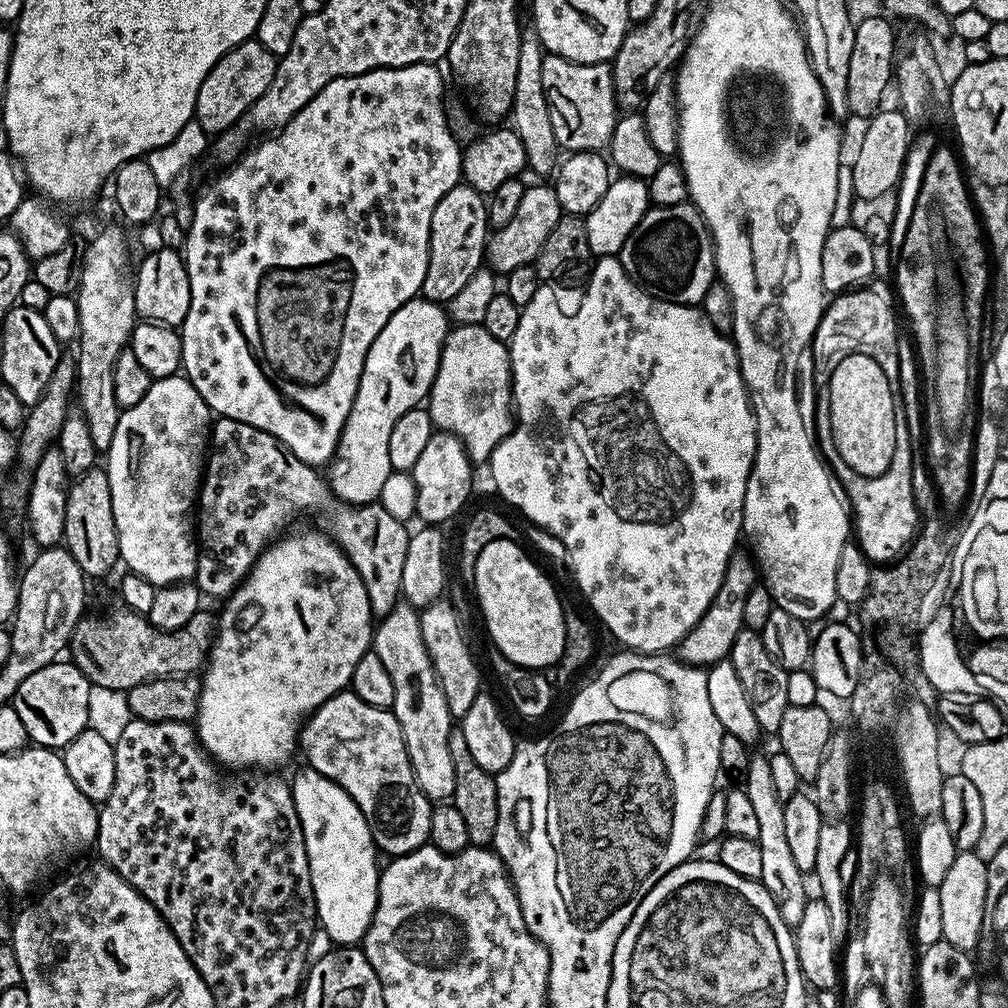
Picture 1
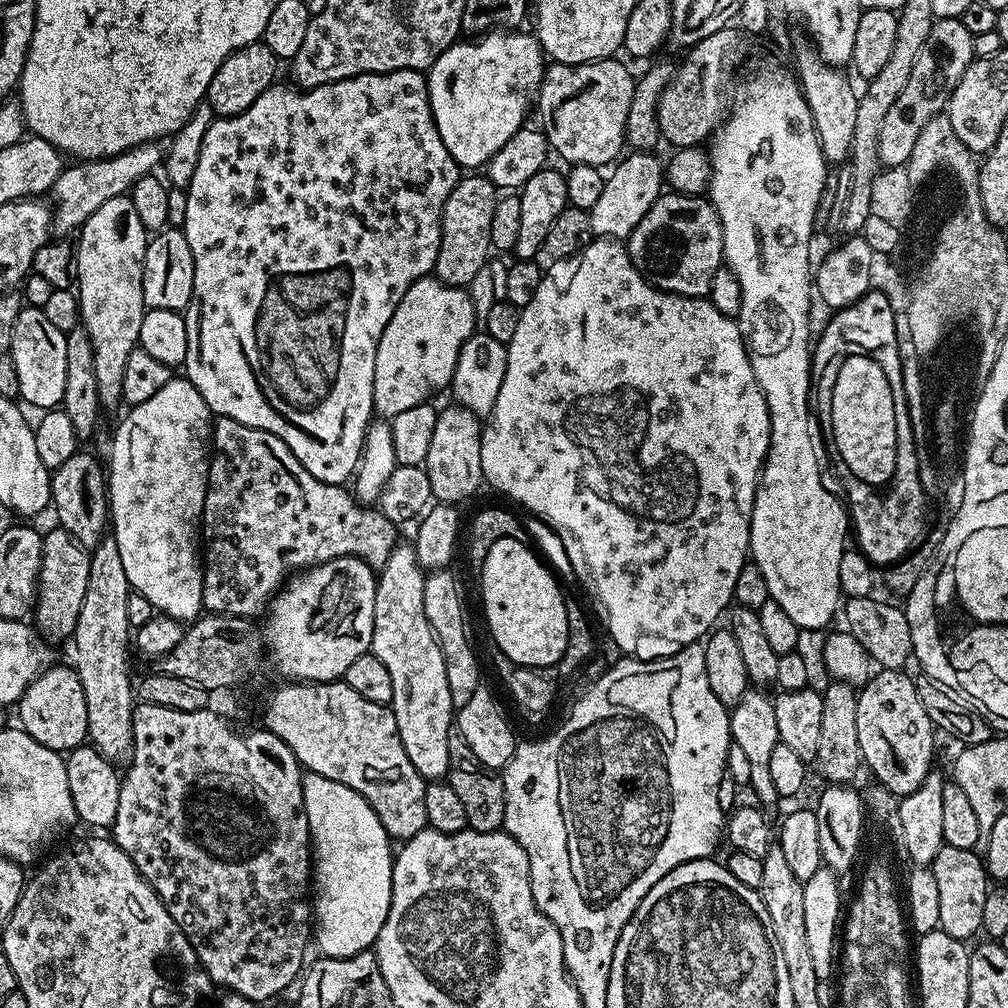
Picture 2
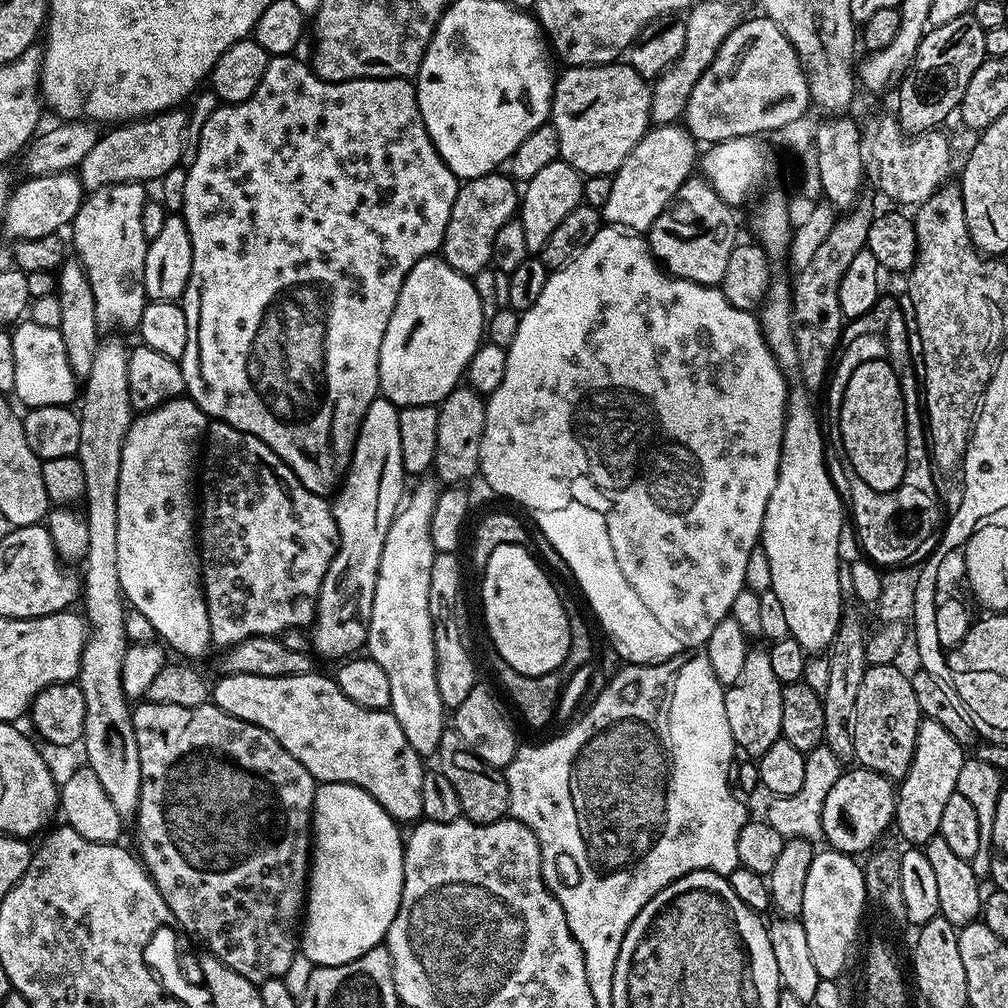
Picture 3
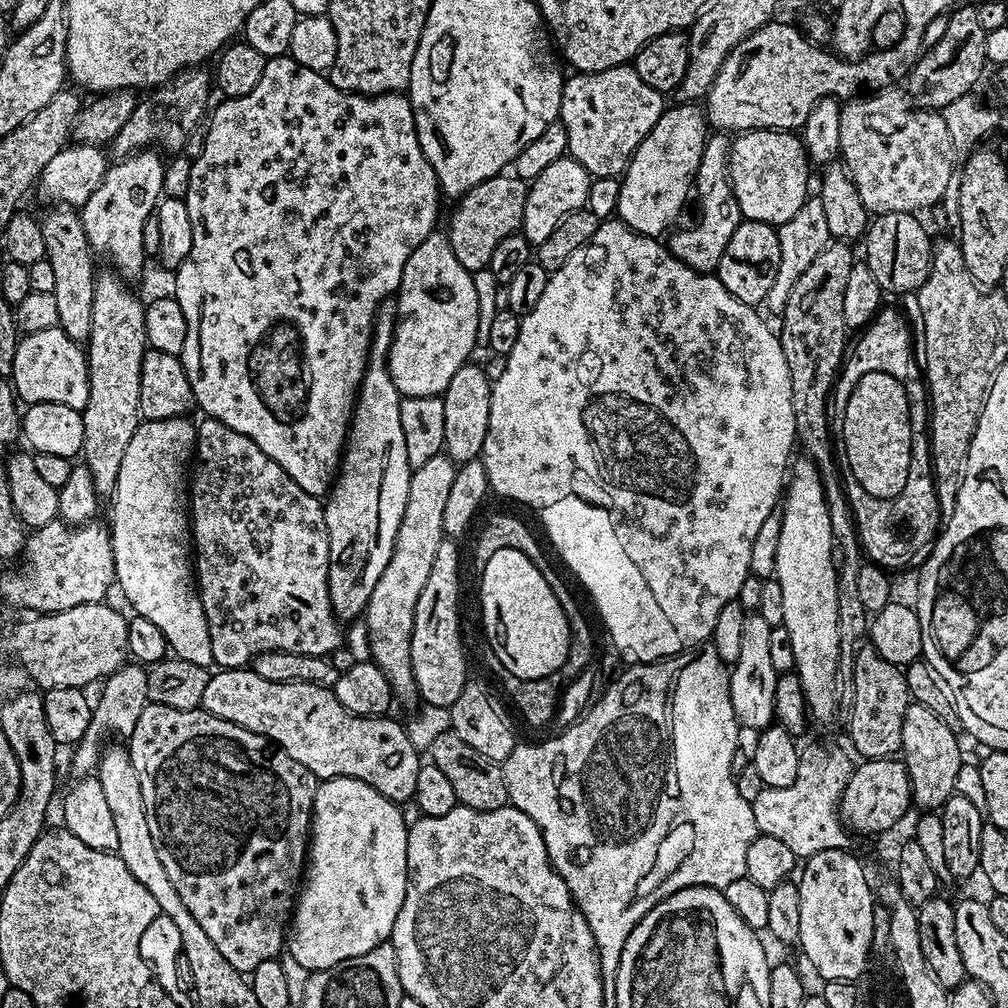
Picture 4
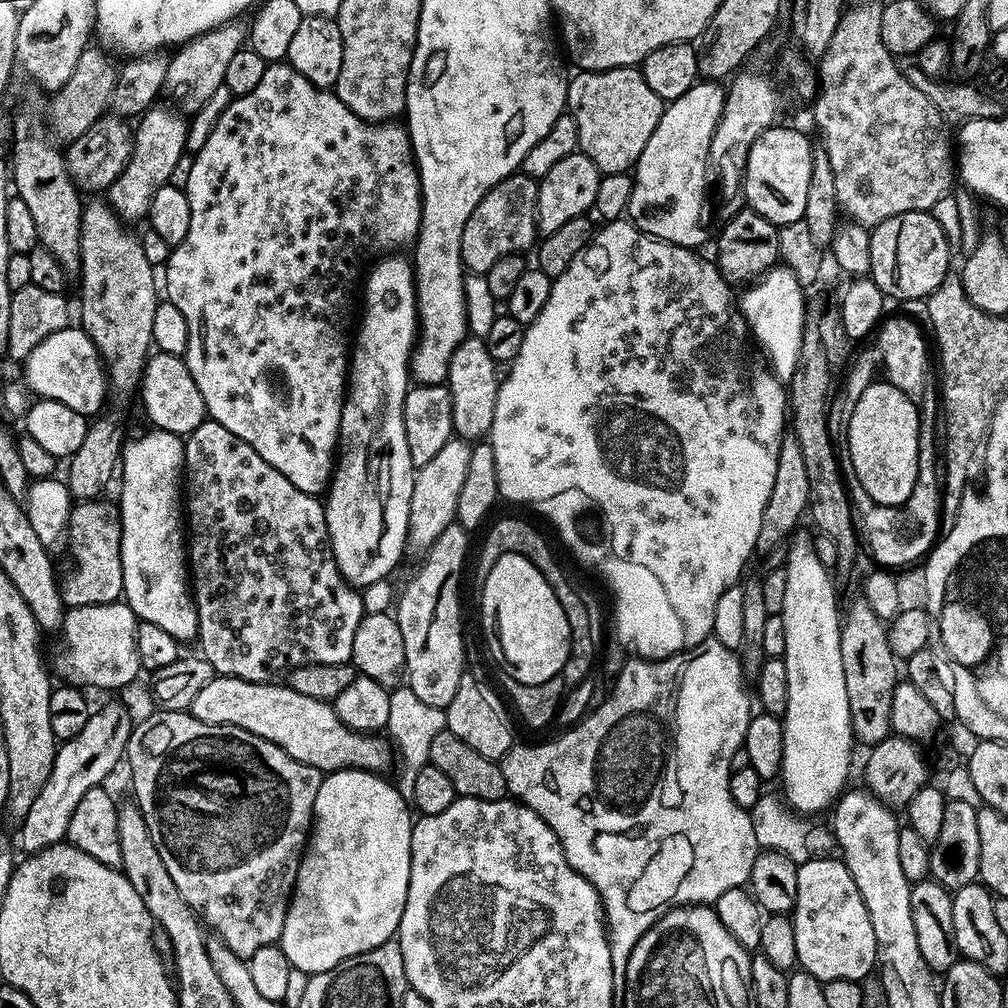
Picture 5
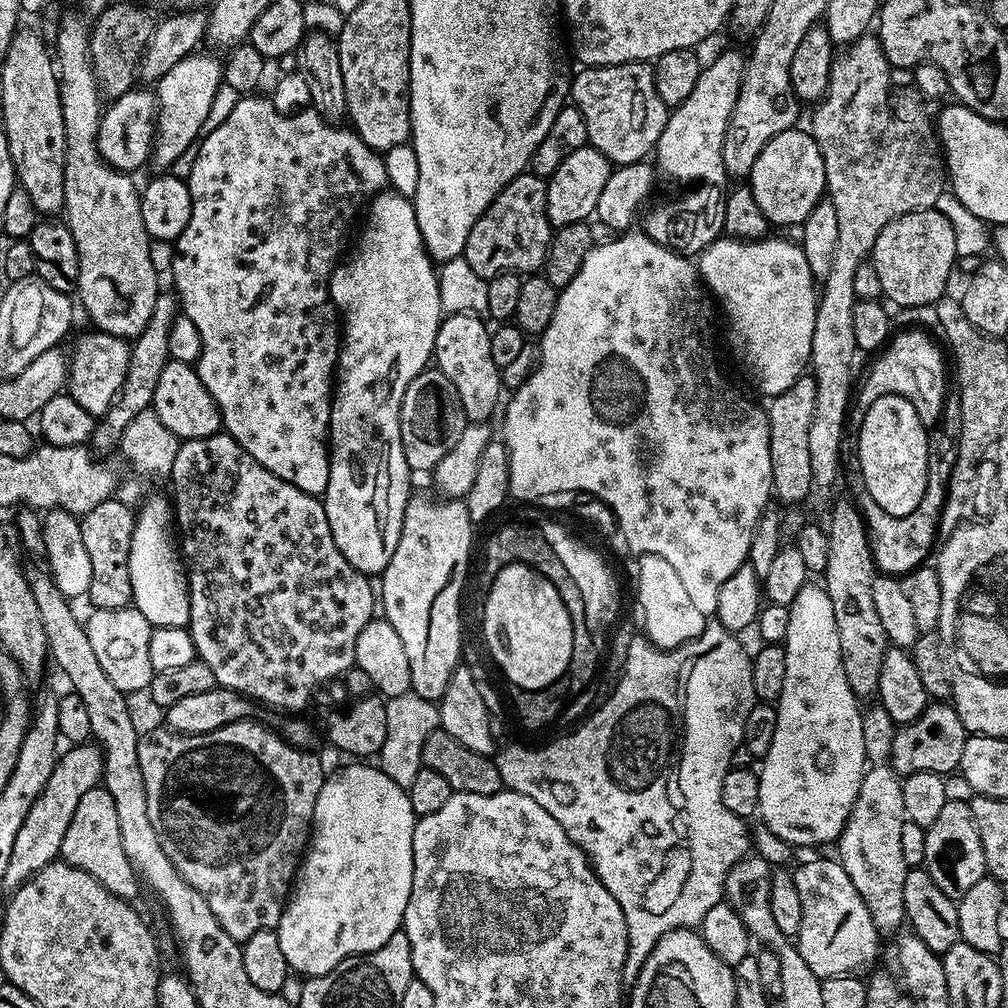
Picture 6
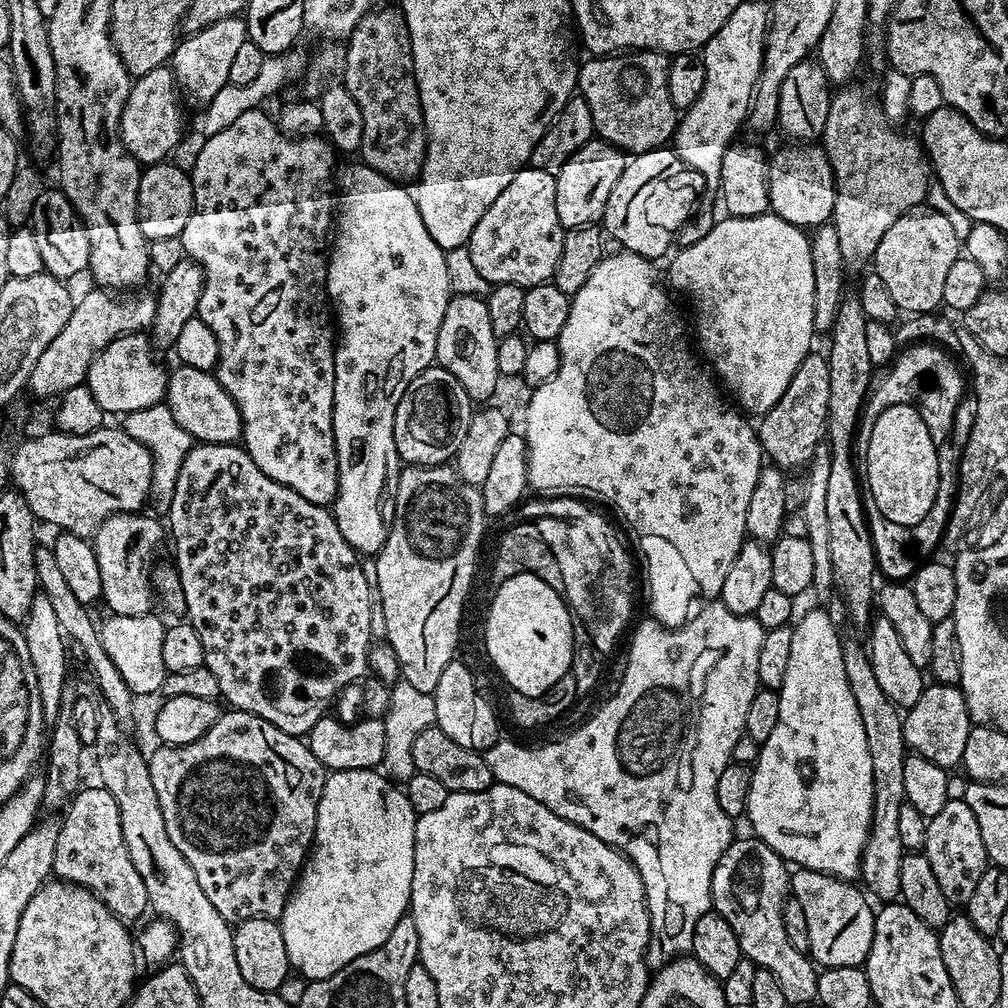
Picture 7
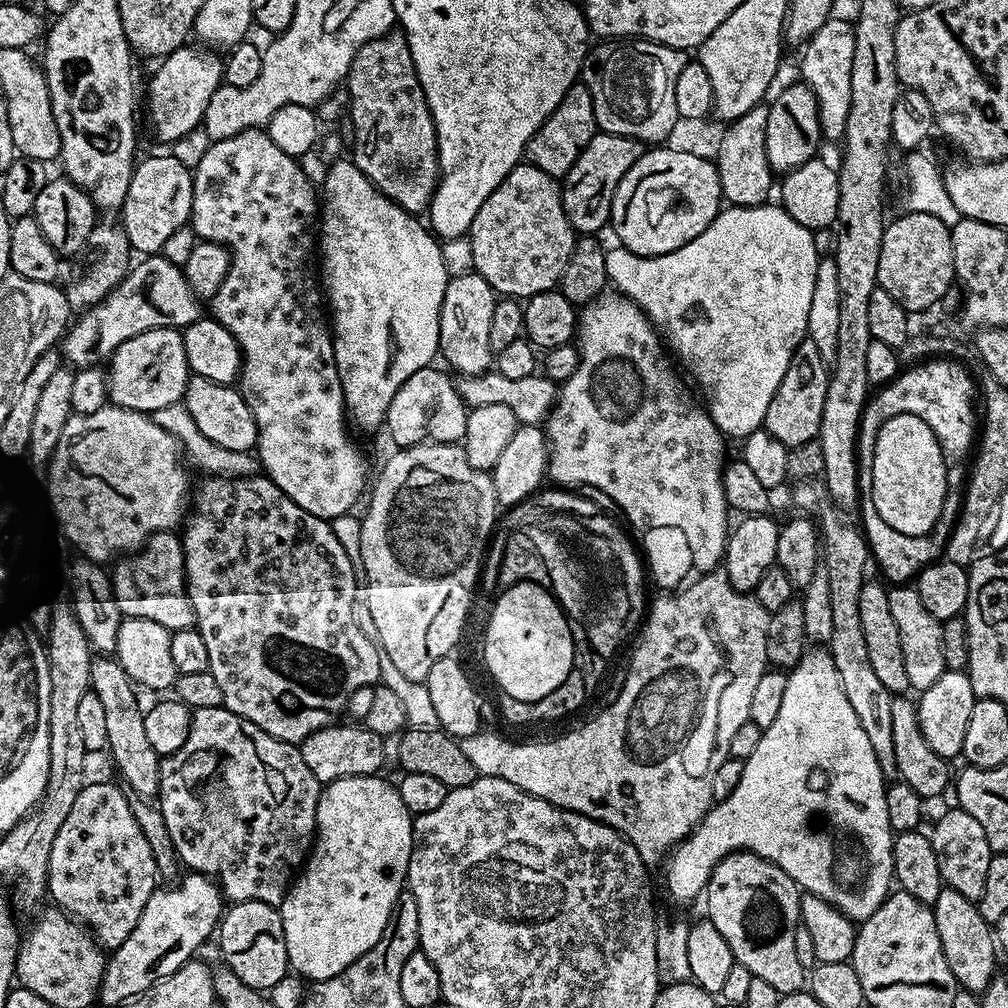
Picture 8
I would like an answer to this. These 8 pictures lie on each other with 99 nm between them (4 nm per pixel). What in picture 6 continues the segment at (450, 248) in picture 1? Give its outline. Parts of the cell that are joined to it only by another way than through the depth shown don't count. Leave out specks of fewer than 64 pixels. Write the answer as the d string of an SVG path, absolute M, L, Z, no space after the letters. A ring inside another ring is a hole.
M525 170L503 188L474 222L463 255L483 280L489 281L503 272L532 274L543 269L554 231L546 214L547 193L545 177Z

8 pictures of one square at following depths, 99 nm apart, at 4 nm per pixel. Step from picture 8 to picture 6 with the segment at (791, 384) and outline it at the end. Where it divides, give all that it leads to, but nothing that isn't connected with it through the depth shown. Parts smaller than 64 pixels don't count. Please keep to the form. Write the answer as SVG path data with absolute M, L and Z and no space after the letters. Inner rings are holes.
M811 374L800 376L782 394L771 397L767 405L768 425L770 426L770 466L772 467L772 491L775 499L780 499L784 506L796 506L799 500L807 501L812 494L812 475L810 474L810 418L814 414L816 401L816 379Z

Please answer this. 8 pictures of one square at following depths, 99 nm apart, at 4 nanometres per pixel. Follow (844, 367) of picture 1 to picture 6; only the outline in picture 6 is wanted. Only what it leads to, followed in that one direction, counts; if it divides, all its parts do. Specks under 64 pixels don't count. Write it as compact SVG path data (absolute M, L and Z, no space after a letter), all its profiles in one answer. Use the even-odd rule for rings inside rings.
M880 396L872 401L866 410L866 418L862 418L862 426L858 434L858 462L862 476L868 476L868 488L872 488L872 496L888 508L888 512L908 512L908 508L916 508L916 500L920 500L920 492L924 492L924 468L928 465L928 437L930 432L920 432L926 421L920 417L918 410L906 398L901 396Z

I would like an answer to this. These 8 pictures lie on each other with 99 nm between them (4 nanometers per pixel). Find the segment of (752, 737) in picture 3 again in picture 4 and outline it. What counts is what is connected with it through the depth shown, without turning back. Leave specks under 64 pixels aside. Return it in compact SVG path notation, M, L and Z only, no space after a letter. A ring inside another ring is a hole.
M758 611L747 613L742 622L741 646L736 663L731 665L728 678L728 697L736 715L736 723L744 730L763 730L774 723L774 694L778 673L774 670L774 662L770 662L772 630L770 622L766 622L766 618L762 618Z

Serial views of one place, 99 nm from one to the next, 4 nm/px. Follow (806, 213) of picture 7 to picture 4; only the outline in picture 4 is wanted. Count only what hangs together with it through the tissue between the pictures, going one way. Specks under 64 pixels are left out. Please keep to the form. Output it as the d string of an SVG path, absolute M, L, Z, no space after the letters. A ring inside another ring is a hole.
M771 128L739 133L730 144L728 179L732 182L732 192L740 207L741 217L773 226L794 218L810 196L808 168L810 161L799 135Z

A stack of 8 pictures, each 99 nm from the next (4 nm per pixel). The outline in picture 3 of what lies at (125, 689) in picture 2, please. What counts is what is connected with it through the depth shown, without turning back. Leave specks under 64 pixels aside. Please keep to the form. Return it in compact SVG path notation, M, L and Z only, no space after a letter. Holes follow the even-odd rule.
M101 339L94 367L82 386L78 415L82 438L76 456L86 474L82 511L90 537L90 547L82 561L82 607L88 626L88 640L82 650L78 683L86 702L82 749L86 767L98 774L114 810L122 818L135 817L140 801L142 770L138 742L132 725L132 708L122 690L122 658L130 641L124 629L126 601L118 582L118 478L122 466L122 446L134 419L128 381L129 345L120 340Z

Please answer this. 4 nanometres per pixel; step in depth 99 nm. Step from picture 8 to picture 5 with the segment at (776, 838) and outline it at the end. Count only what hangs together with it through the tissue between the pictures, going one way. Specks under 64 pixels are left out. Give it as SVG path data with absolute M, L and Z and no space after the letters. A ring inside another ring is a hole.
M795 540L787 549L788 564L783 565L786 602L782 602L779 613L786 630L786 650L782 658L786 662L790 694L782 717L784 745L778 780L784 783L782 796L793 813L827 813L849 783L854 745L850 702L846 699L846 674L842 674L842 608L836 605L833 573L819 561L813 541Z

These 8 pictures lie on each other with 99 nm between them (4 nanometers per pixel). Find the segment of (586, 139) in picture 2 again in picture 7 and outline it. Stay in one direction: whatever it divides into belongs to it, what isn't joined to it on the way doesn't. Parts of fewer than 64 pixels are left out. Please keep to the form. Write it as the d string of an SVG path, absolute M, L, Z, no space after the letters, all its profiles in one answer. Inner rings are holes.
M629 50L623 54L597 56L585 59L576 76L578 94L590 106L590 118L594 118L595 135L625 154L649 152L665 147L673 139L678 123L678 110L670 102L670 90L666 90L669 57L662 52Z

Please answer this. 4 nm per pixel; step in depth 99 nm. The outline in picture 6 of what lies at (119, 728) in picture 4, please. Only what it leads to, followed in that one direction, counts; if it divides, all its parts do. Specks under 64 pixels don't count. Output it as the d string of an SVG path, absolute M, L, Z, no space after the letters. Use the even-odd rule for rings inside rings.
M85 742L69 747L69 752L57 759L54 774L50 774L50 782L38 794L34 806L30 806L30 814L26 814L26 822L22 822L17 836L14 837L14 850L10 854L10 863L6 866L6 874L2 878L5 893L11 894L24 885L42 866L52 863L60 854L62 838L66 838L66 829L70 826L70 818L74 818L74 809L78 806L78 798L86 794L86 790L97 787L104 774L104 753L95 743Z

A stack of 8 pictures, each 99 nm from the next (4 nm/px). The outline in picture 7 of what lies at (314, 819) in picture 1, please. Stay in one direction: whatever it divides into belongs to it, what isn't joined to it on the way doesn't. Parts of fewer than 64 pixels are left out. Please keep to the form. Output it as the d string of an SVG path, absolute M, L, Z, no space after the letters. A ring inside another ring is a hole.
M363 768L362 770L342 770L341 772L329 771L325 775L316 811L316 836L312 840L310 855L300 870L292 894L284 907L284 913L280 915L278 921L282 930L282 942L286 942L288 963L295 971L297 968L305 976L303 978L305 981L330 978L330 974L334 974L338 970L342 970L342 966L354 962L354 958L382 946L382 942L386 942L386 938L390 938L390 930L394 930L394 926L398 926L400 919L409 911L412 902L412 879L414 878L414 830L417 815L417 812L410 806L407 791L379 771Z

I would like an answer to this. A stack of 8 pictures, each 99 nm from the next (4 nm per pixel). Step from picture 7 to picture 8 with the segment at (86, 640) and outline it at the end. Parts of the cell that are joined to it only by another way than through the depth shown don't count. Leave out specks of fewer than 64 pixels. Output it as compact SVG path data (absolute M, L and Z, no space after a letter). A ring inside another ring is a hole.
M100 654L95 657L90 666L92 686L90 691L98 694L106 713L107 751L112 752L112 760L124 778L123 783L136 798L156 798L160 794L160 762L161 757L150 746L146 739L145 709L140 708L140 700L136 697L137 685L133 684L126 670L115 658Z

